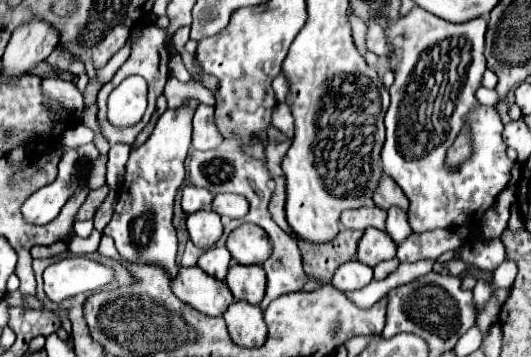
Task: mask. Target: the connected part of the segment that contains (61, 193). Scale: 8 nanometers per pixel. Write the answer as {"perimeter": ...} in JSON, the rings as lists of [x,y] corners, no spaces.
{"perimeter":[[[69,149],[61,157],[57,179],[25,199],[25,203],[21,205],[21,213],[27,223],[47,225],[49,221],[53,221],[59,215],[61,207],[67,203],[67,199],[79,187],[79,181],[75,177],[75,161],[77,159],[79,159],[77,149]]]}

